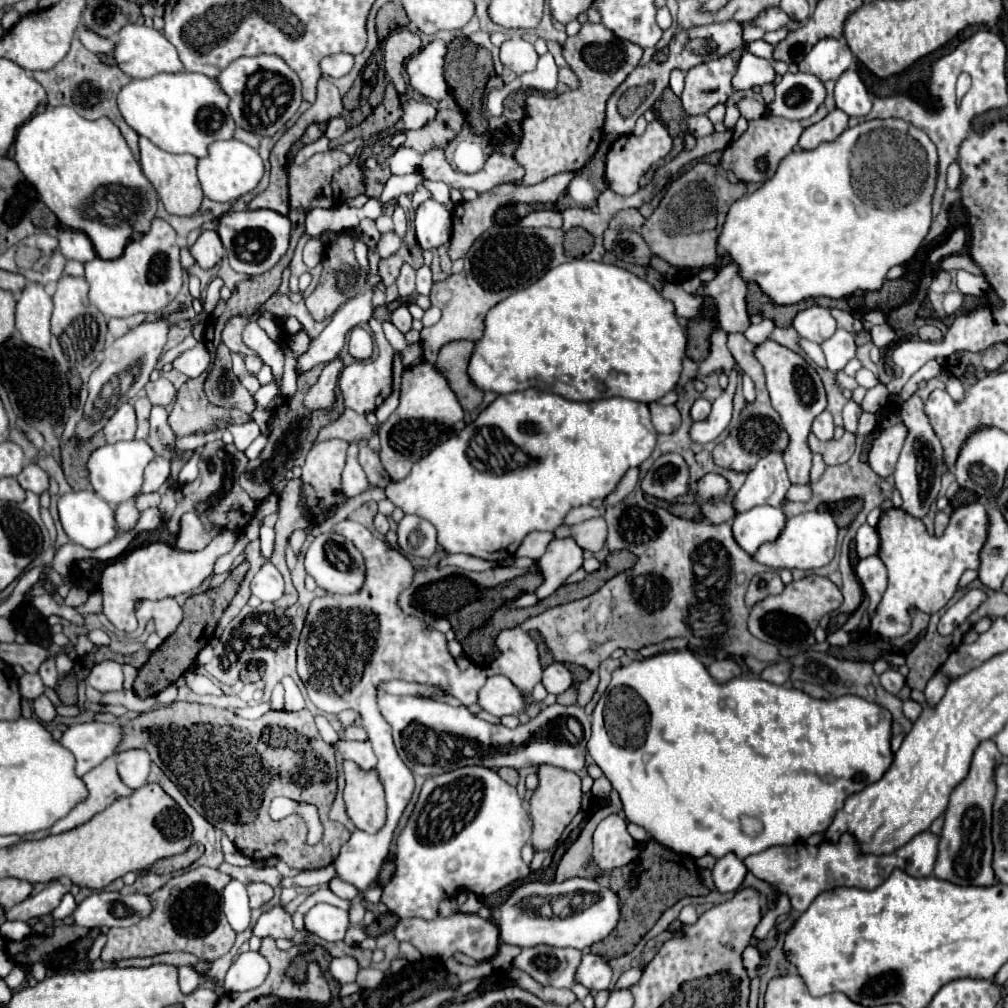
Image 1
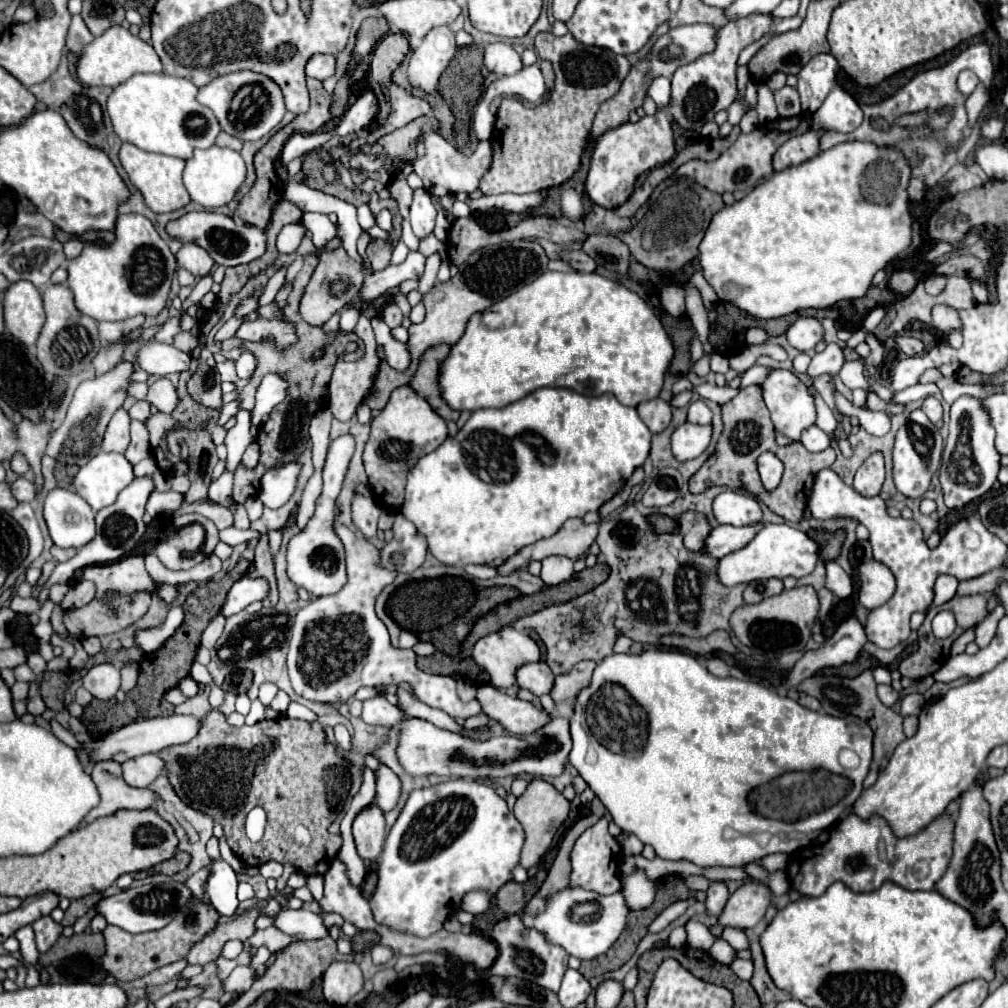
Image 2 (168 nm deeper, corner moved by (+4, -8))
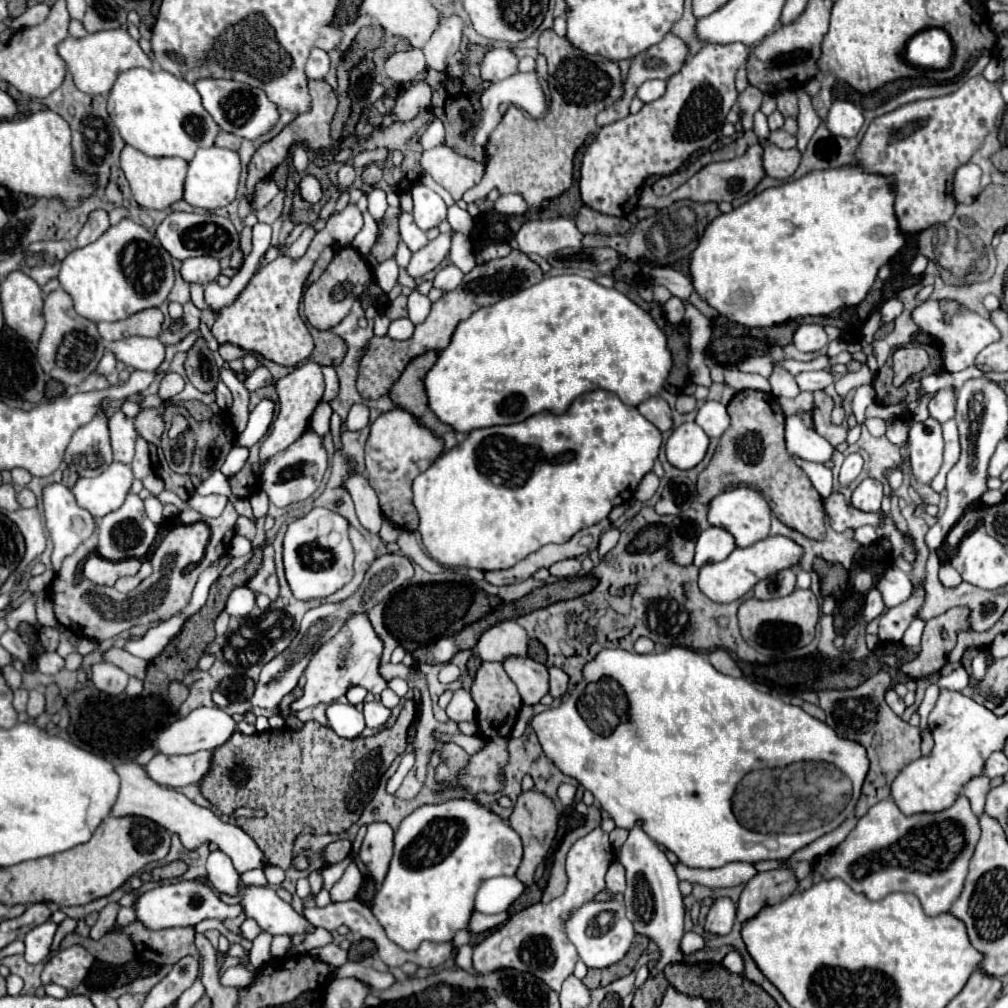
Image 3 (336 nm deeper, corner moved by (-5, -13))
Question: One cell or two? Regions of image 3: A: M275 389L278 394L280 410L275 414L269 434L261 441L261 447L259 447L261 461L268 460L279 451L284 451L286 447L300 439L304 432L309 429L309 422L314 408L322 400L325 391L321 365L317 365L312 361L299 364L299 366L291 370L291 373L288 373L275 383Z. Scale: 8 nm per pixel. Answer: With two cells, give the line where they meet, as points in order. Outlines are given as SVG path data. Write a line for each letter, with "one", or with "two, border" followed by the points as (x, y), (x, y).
A: one

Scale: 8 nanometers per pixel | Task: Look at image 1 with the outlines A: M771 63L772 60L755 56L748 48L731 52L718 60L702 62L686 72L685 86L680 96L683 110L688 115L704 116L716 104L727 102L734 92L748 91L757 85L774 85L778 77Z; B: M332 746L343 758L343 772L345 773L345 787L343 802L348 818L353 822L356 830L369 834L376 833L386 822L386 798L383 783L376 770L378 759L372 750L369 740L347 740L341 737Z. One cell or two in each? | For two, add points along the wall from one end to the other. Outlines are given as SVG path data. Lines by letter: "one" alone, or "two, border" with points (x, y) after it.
A: two, border (742, 50), (735, 61), (735, 70), (730, 79), (730, 86), (734, 91)
B: two, border (345, 760), (351, 759), (365, 769), (375, 767)

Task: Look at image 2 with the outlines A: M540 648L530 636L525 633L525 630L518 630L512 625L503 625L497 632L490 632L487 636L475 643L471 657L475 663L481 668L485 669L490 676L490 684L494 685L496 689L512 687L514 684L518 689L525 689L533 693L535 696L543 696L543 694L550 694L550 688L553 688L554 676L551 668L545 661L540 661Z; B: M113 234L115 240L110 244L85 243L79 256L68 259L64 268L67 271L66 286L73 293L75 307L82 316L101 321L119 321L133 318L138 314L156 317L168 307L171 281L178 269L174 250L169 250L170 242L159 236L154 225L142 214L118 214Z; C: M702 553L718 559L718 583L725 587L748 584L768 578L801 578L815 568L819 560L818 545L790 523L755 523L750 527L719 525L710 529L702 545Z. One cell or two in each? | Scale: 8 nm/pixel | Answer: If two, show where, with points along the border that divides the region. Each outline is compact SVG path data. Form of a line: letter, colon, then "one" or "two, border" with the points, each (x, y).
A: two, border (539, 661), (523, 663), (513, 673), (515, 683)
B: one
C: two, border (762, 523), (745, 545), (718, 559)

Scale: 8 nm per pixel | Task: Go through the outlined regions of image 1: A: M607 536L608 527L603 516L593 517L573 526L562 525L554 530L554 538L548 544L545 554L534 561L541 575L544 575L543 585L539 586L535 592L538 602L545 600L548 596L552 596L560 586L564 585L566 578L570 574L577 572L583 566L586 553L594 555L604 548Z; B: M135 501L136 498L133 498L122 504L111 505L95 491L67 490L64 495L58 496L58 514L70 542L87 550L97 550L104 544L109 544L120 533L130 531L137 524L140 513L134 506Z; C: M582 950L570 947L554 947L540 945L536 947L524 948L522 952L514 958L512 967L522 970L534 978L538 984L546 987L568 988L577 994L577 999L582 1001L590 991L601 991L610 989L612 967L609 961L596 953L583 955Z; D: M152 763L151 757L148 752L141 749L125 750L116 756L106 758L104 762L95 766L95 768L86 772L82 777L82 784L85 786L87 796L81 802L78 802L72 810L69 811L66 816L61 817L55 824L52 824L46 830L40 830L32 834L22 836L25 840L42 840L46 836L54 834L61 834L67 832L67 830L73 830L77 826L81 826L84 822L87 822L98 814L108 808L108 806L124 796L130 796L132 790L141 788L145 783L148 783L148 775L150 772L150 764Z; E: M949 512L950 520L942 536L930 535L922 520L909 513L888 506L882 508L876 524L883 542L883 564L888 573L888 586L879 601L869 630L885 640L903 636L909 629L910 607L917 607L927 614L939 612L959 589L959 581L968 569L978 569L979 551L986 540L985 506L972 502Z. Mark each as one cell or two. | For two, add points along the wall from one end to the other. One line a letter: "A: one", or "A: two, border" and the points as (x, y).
A: two, border (554, 537), (571, 536), (585, 553)
B: two, border (114, 505), (116, 525), (120, 532)
C: two, border (583, 955), (576, 970), (575, 978), (590, 990)
D: two, border (115, 756), (115, 767), (118, 777), (132, 789)
E: one

